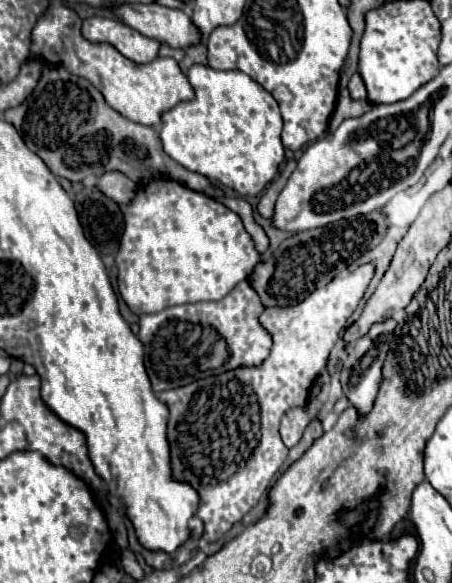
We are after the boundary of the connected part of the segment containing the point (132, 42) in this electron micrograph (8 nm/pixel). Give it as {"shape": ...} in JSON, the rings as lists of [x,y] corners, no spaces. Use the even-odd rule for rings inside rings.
{"shape":[[[90,17],[82,23],[82,35],[94,43],[110,43],[114,45],[124,57],[134,63],[150,63],[158,57],[160,43],[150,39],[136,29],[124,25],[122,21],[108,19],[108,17]]]}

